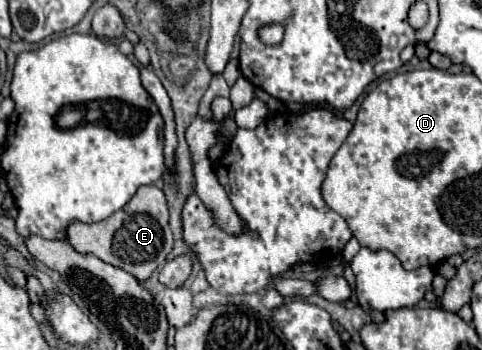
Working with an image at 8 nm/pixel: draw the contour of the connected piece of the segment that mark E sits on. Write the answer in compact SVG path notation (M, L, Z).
M154 185L140 187L136 195L126 203L126 207L112 213L108 219L100 223L70 223L66 229L66 241L78 253L92 253L104 263L132 273L138 281L146 281L172 251L172 231L168 227L168 207L164 193Z

